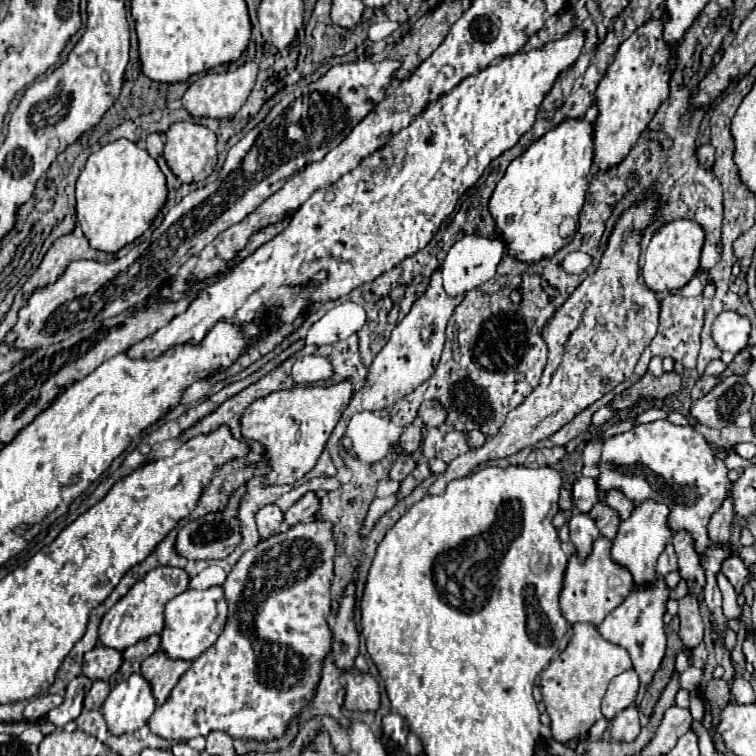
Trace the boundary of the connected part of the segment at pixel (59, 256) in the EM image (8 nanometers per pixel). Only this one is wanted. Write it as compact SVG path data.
M74 233L62 235L60 239L54 241L54 245L44 255L36 273L22 285L20 291L26 291L26 295L32 295L36 289L42 289L42 287L54 283L66 271L66 267L76 259L96 259L102 263L110 263L114 259L114 255L92 249L82 235L80 237Z

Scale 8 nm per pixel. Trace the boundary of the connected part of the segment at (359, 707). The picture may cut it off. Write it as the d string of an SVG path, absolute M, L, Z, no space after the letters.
M358 669L348 671L344 707L348 711L376 711L380 707L380 687L376 679Z

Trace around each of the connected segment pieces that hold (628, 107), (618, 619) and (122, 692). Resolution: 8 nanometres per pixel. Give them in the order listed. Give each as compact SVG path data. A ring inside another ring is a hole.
M664 15L658 19L648 19L642 27L638 27L618 49L614 63L608 67L606 77L602 79L602 83L596 89L596 101L598 101L598 119L594 121L594 163L598 169L606 171L610 167L616 167L626 155L628 151L634 147L634 143L638 141L640 133L646 129L646 125L650 123L650 119L654 117L654 113L658 111L660 103L668 99L670 93L670 59L676 59L674 49L664 41L662 31L664 31Z
M656 581L650 587L638 591L634 589L622 605L618 605L612 613L606 615L606 619L596 627L598 633L616 645L622 645L632 659L632 665L636 673L640 675L640 685L648 685L660 667L660 661L664 657L666 649L666 633L664 633L664 621L662 615L666 613L666 599L668 599L668 585L664 581Z
M132 673L110 691L102 715L112 735L124 735L146 725L154 709L156 703L148 681L140 673Z

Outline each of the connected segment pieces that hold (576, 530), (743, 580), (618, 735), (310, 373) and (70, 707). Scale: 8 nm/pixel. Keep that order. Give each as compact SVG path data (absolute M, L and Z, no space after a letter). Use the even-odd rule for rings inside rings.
M586 513L572 515L568 527L570 527L570 541L574 545L574 555L578 555L578 559L586 559L586 555L590 555L594 539L600 537L598 527Z
M733 555L726 559L726 563L722 563L722 573L728 577L737 594L749 583L749 570L739 556Z
M626 707L612 719L612 739L614 741L634 741L640 733L640 721L638 721L638 709Z
M308 355L308 357L298 357L298 361L292 367L292 379L294 383L316 383L330 379L334 375L334 369L328 359L318 357L318 355Z
M84 675L72 679L72 681L68 683L68 687L66 687L64 703L62 703L60 707L54 707L54 709L46 715L46 719L48 719L50 723L54 723L56 727L64 727L66 723L74 721L74 719L80 715L80 711L82 711L84 693L86 693L86 689L88 689L90 685L92 685L92 681L86 679Z

